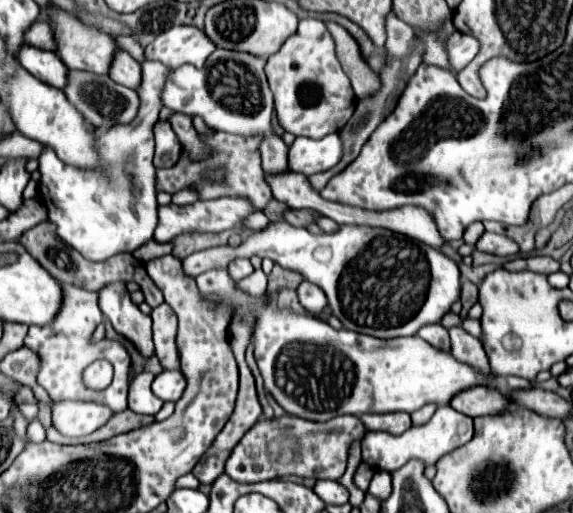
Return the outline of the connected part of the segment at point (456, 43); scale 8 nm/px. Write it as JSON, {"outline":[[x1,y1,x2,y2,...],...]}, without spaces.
{"outline":[[454,32,448,36,447,49,455,72,460,72,478,54,478,46,480,44,470,34]]}

